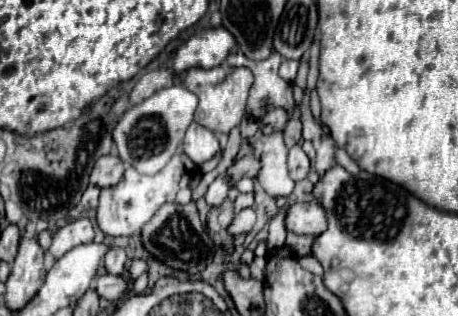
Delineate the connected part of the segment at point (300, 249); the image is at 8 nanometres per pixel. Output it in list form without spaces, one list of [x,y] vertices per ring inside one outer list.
[[[287,234],[287,240],[285,240],[285,248],[291,250],[295,256],[305,256],[305,254],[311,254],[311,242],[313,242],[313,236],[297,236],[297,234]]]

